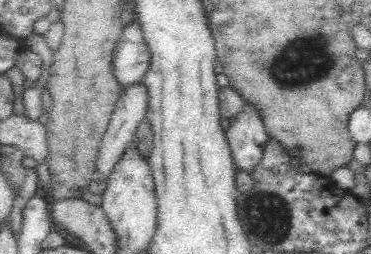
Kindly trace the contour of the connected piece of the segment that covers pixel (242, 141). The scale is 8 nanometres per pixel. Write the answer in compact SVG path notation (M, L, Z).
M243 100L242 107L235 113L226 137L230 144L236 169L251 173L251 169L260 161L264 143L269 141L259 107L254 102Z

